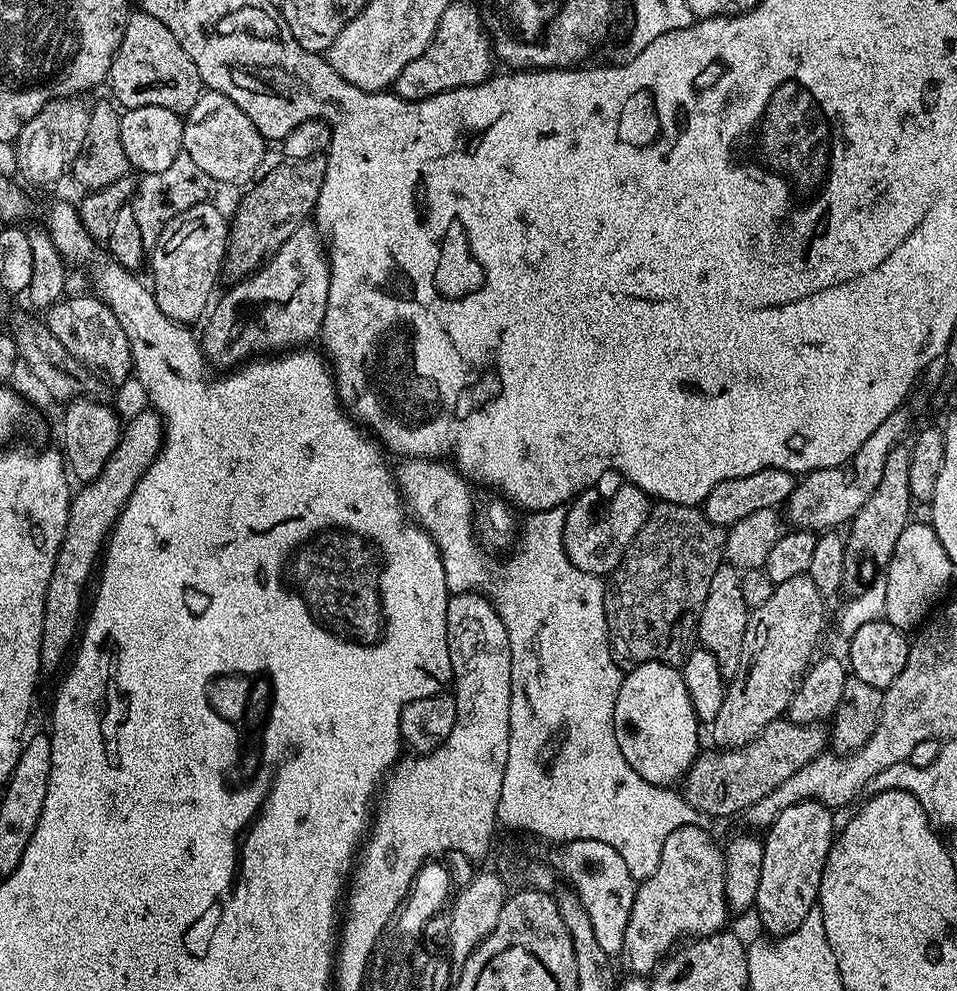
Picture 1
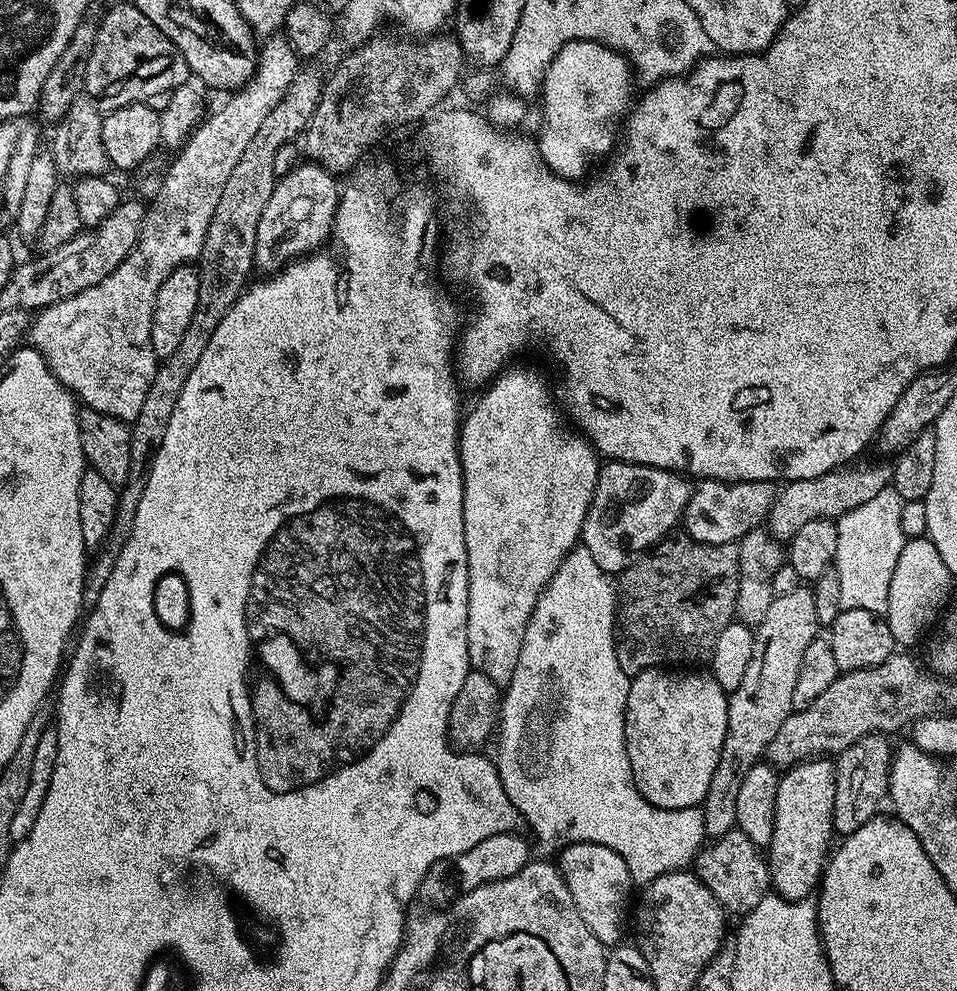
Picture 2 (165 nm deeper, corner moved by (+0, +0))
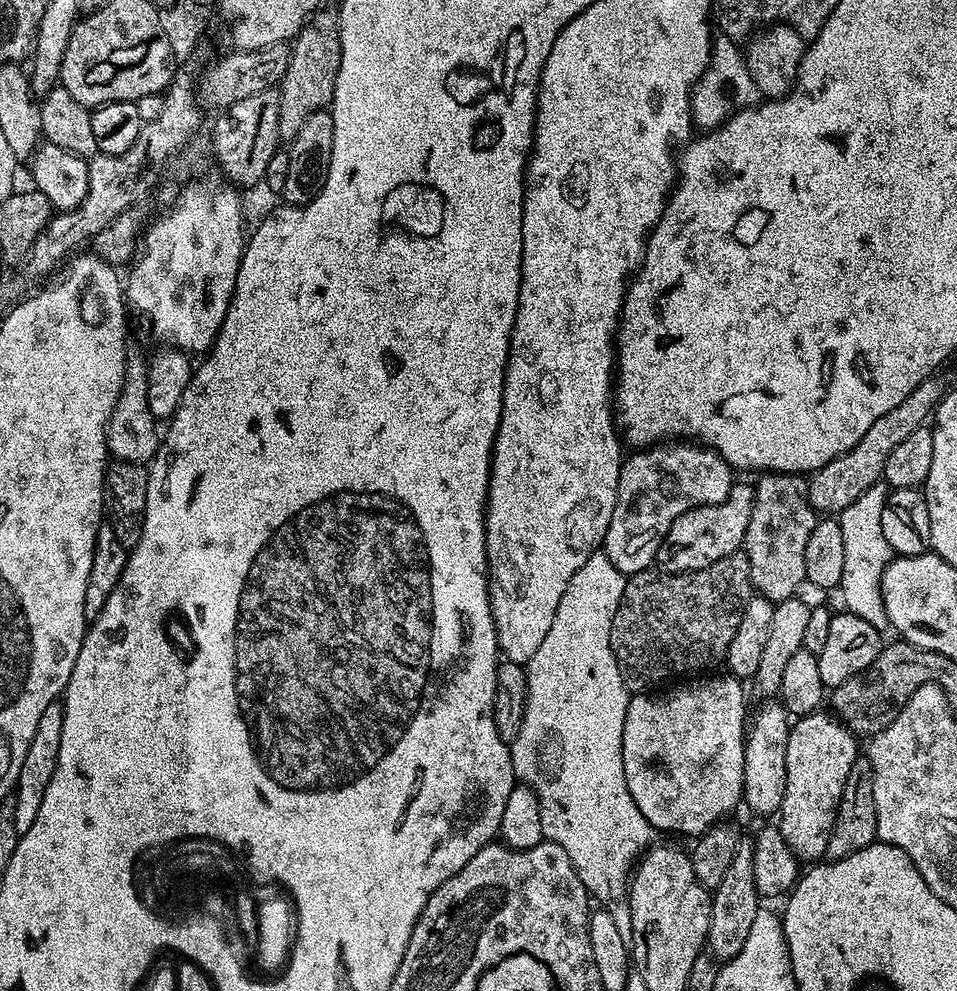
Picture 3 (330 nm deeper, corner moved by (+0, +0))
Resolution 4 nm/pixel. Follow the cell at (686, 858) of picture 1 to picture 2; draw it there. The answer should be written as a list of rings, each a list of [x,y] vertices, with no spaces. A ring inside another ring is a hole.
[[[738,827],[705,843],[694,859],[694,871],[699,880],[714,894],[725,913],[743,914],[754,910],[764,896],[769,895],[772,879],[765,853]]]

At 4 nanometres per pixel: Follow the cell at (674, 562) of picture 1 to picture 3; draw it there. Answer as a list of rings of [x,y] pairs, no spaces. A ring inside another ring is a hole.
[[[742,550],[734,554],[726,554],[726,558],[718,558],[718,562],[710,562],[710,566],[702,566],[702,570],[673,572],[671,574],[665,574],[660,570],[645,570],[635,572],[632,576],[627,577],[622,590],[622,602],[618,602],[618,610],[614,614],[614,622],[610,626],[610,646],[629,693],[643,693],[647,689],[644,688],[647,684],[660,684],[663,680],[670,679],[671,676],[684,676],[687,672],[700,672],[703,668],[712,668],[715,664],[723,665],[730,650],[730,642],[734,639],[734,630],[738,630],[738,622],[742,622],[742,610],[746,610],[746,602],[750,602],[753,595],[750,562],[747,554]]]

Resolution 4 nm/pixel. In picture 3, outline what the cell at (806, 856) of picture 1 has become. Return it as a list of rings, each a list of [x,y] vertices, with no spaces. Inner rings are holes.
[[[824,710],[801,716],[789,727],[786,794],[782,797],[778,813],[778,827],[782,838],[786,838],[786,844],[801,862],[820,862],[827,857],[842,790],[850,775],[850,766],[854,766],[858,759],[856,743],[858,740],[854,733],[840,723],[835,715]]]

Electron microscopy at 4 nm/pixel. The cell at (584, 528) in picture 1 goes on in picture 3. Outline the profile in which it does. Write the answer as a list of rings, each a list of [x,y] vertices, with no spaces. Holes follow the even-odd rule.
[[[661,442],[643,450],[631,453],[633,456],[620,465],[620,481],[614,506],[614,518],[610,518],[610,526],[604,535],[602,550],[618,566],[625,577],[635,572],[642,572],[653,567],[656,552],[662,546],[670,526],[674,526],[674,518],[682,518],[686,510],[717,504],[730,494],[734,483],[734,470],[720,457],[720,453],[707,446],[697,446],[692,442]]]

